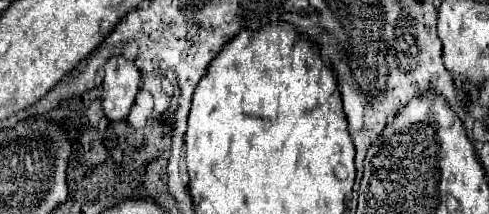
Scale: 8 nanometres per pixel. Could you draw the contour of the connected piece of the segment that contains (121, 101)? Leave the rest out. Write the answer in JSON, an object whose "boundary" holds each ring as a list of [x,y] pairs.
{"boundary":[[[114,55],[104,65],[106,77],[102,83],[102,109],[110,123],[124,121],[134,105],[140,89],[140,71],[132,61]]]}

